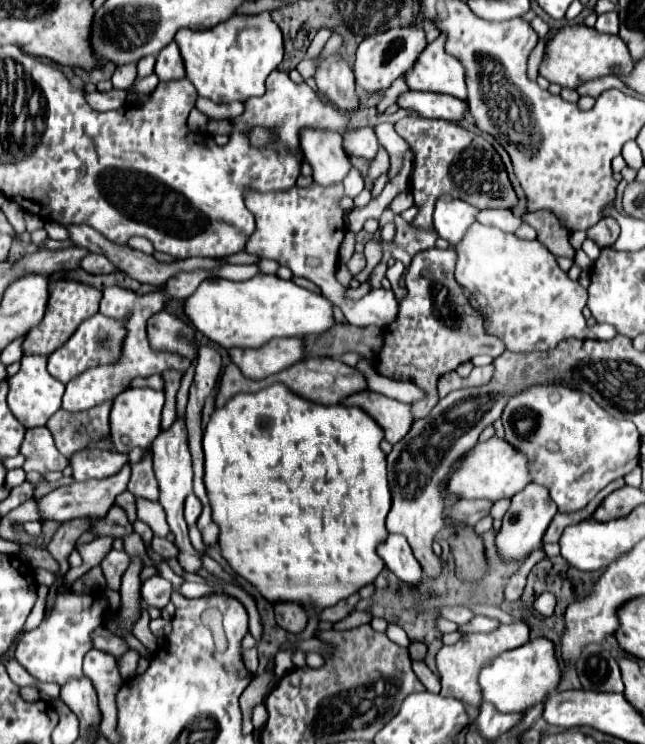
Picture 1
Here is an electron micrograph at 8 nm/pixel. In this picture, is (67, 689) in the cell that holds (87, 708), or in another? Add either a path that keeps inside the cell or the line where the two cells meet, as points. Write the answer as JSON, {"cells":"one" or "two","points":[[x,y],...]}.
{"cells":"one","points":[[78,700]]}

